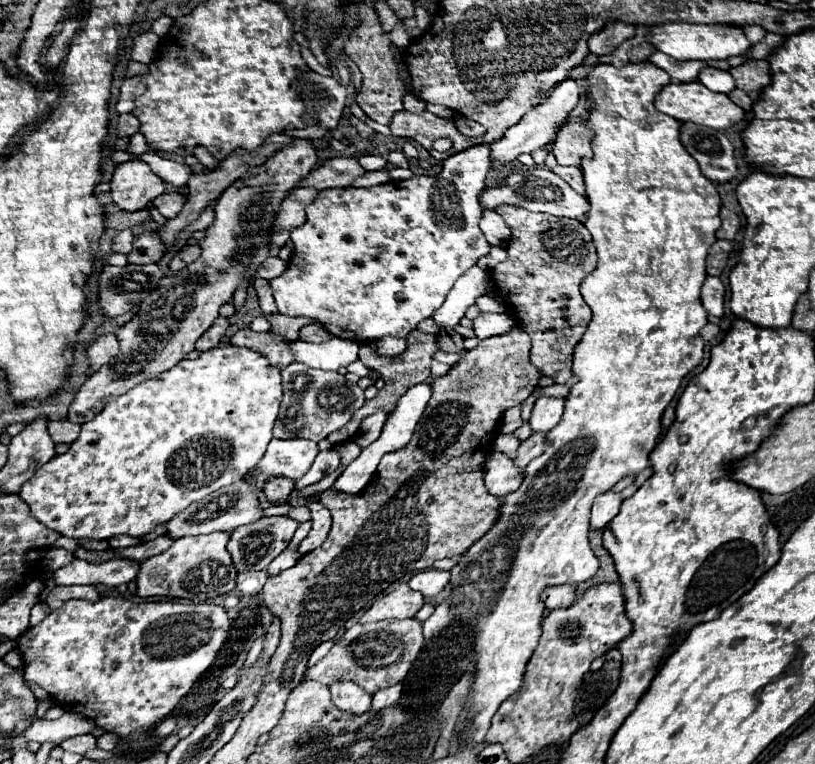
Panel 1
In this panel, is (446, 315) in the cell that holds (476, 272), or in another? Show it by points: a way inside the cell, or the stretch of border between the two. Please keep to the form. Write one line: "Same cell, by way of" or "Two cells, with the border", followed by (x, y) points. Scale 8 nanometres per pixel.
Same cell, by way of (463, 294)

